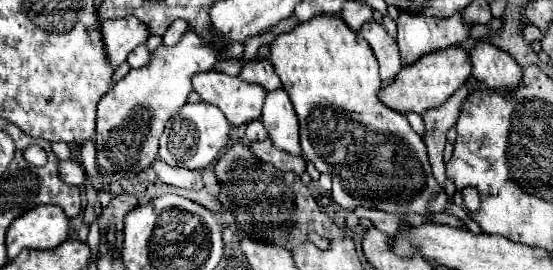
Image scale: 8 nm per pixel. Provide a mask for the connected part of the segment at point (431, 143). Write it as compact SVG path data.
M468 86L458 88L440 108L432 108L422 114L422 120L426 126L422 140L424 140L428 156L430 156L434 178L440 184L444 184L444 180L446 180L444 160L442 160L442 150L446 144L446 130L456 124L456 118L460 112L460 102L464 102L464 96L468 96Z

